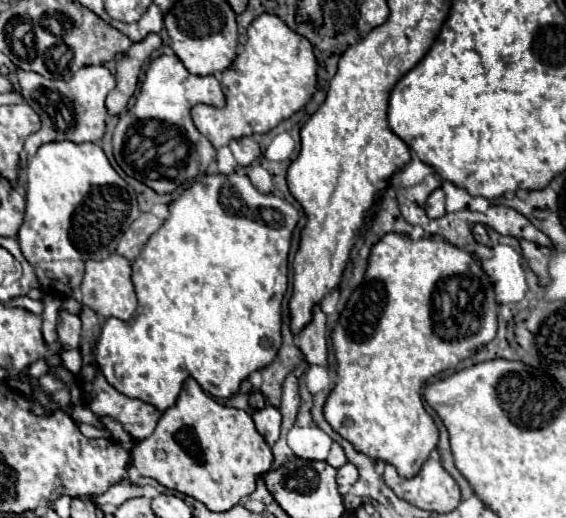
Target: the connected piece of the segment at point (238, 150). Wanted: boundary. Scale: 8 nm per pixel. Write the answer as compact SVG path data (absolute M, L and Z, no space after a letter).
M250 136L232 140L230 150L232 150L232 154L240 166L250 166L260 156L260 148L254 142L254 138L250 138Z

